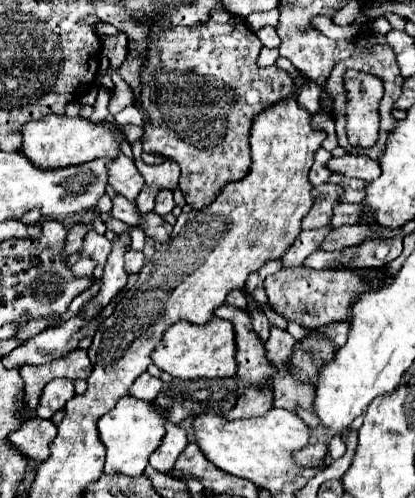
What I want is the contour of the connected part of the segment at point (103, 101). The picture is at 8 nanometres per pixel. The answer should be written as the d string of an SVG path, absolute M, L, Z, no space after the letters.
M103 88L101 94L97 96L95 106L93 106L93 114L89 116L91 122L103 122L103 120L105 120L105 116L109 114L109 112L107 112L107 102L109 102L109 98L111 98L111 92Z

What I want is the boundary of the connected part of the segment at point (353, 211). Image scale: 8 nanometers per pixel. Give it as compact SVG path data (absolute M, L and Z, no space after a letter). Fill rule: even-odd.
M341 202L335 212L333 212L333 218L329 222L329 228L337 228L337 226L343 226L343 224L357 224L359 218L363 212L363 206L361 204L347 204L347 202Z

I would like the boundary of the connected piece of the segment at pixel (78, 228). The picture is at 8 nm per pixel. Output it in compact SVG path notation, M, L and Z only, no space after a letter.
M75 224L75 226L71 228L71 232L69 232L69 236L67 236L67 242L65 242L63 250L61 250L63 260L69 258L71 254L75 254L77 250L81 250L81 242L83 242L83 238L85 238L85 234L87 234L89 230L91 230L91 224Z

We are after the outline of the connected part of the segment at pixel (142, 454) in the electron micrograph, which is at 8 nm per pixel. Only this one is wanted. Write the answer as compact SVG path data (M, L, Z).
M131 396L119 398L115 408L103 414L97 420L99 438L105 444L105 474L125 474L125 476L141 476L145 466L149 464L149 456L161 444L165 436L165 412L157 412L149 402L137 400Z

